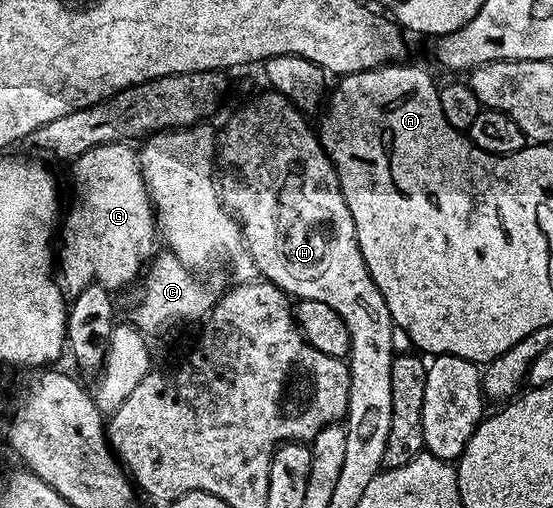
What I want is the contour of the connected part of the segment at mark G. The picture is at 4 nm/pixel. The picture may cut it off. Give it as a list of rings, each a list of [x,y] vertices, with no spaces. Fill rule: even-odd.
[[[123,142],[97,144],[78,156],[71,168],[75,192],[80,196],[78,228],[67,228],[62,236],[60,233],[55,270],[58,287],[67,300],[72,300],[95,279],[115,294],[140,277],[159,246],[156,213],[141,176],[136,149]]]

